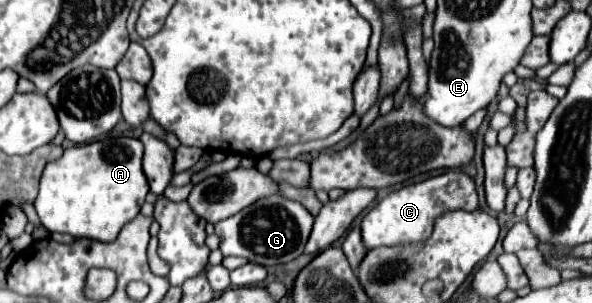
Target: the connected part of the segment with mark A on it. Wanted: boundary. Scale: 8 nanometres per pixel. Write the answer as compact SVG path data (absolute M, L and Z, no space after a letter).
M133 137L103 139L89 145L65 149L65 153L59 159L47 163L39 181L35 209L43 227L49 229L51 233L69 233L73 237L87 237L95 241L115 241L123 225L127 225L131 219L139 215L141 205L145 203L145 195L149 191L147 177L141 169L141 157L143 145L139 139Z

